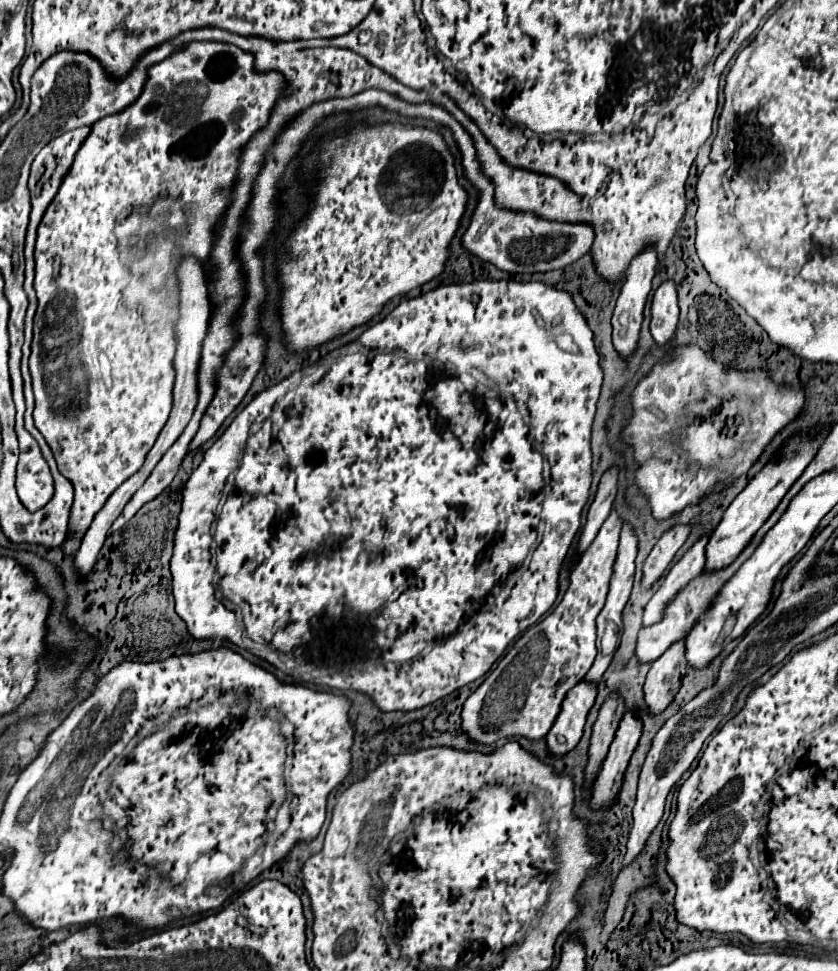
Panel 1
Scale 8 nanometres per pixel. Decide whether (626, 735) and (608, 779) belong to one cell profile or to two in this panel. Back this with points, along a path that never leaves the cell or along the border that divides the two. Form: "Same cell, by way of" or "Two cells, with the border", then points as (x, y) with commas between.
Same cell, by way of (612, 771)

